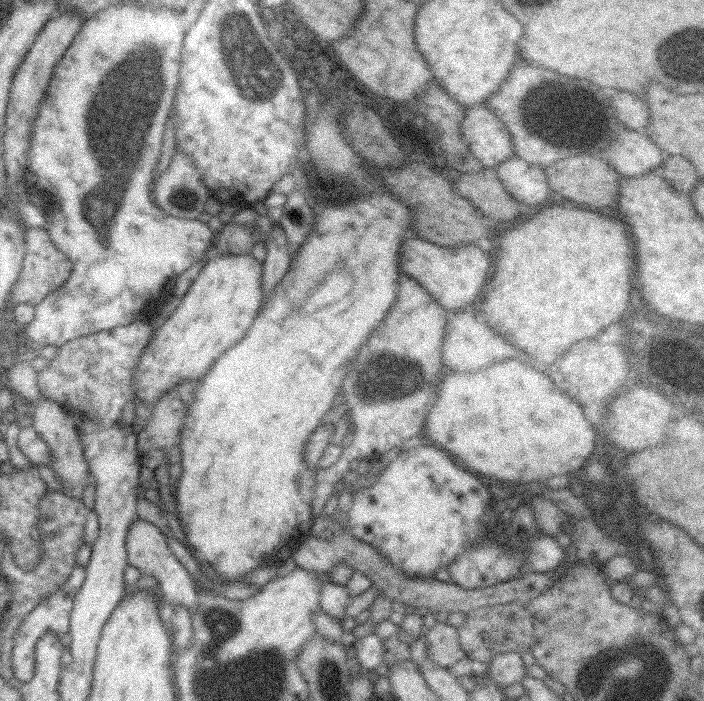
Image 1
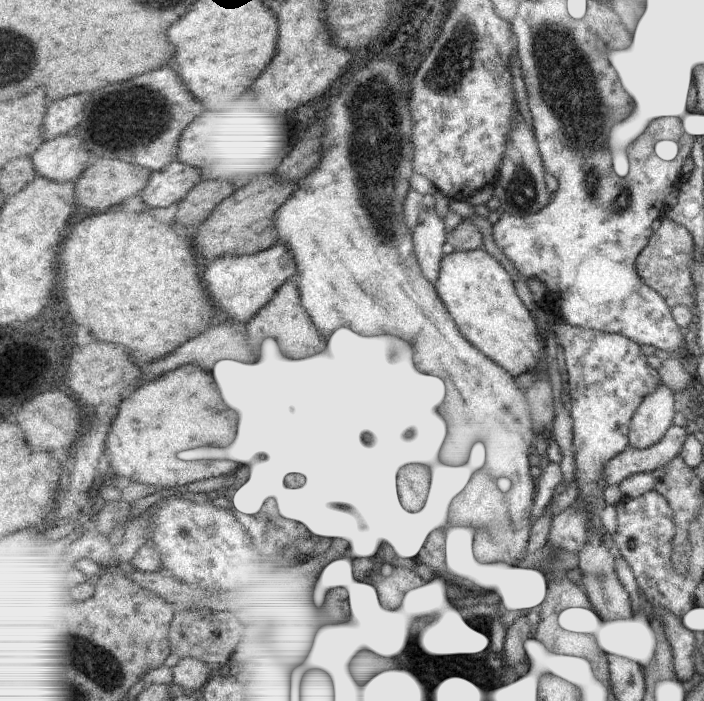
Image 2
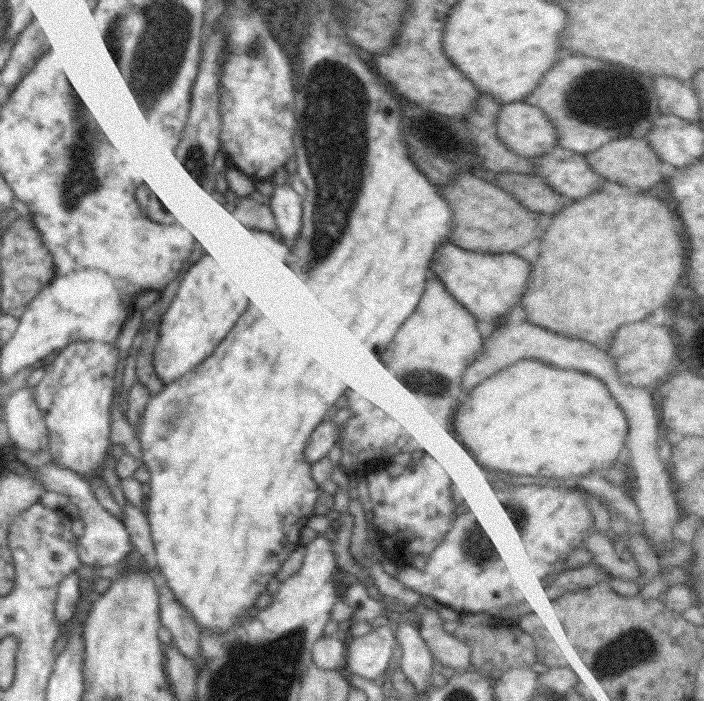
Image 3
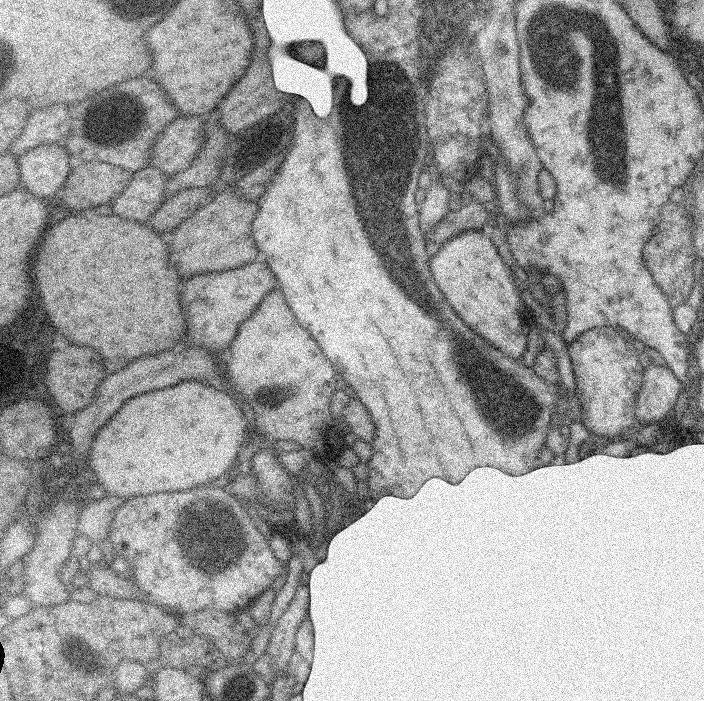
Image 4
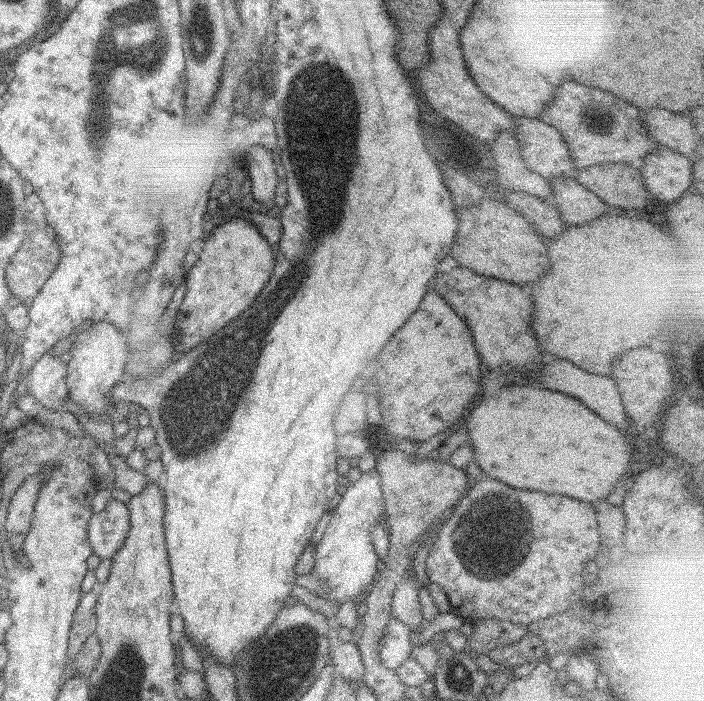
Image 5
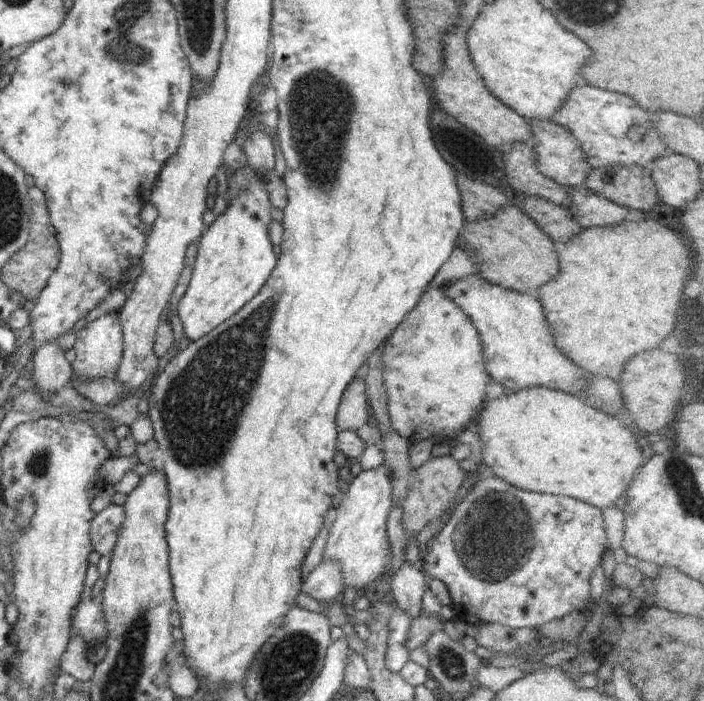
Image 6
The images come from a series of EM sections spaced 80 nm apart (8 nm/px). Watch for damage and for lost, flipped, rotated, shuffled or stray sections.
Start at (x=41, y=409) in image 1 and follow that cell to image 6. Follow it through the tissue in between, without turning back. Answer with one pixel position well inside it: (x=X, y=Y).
(x=50, y=370)

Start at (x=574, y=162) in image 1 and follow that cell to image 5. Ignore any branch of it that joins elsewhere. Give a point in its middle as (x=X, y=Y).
(x=620, y=187)

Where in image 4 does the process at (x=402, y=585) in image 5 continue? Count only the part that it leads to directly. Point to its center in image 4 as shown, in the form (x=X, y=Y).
(x=281, y=647)

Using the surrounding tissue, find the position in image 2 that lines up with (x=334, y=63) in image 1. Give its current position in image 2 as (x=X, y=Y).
(x=369, y=63)

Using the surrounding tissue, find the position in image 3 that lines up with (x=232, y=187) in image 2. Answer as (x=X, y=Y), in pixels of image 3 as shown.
(x=482, y=178)

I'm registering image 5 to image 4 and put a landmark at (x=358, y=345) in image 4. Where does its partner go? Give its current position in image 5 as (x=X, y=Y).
(x=345, y=345)

